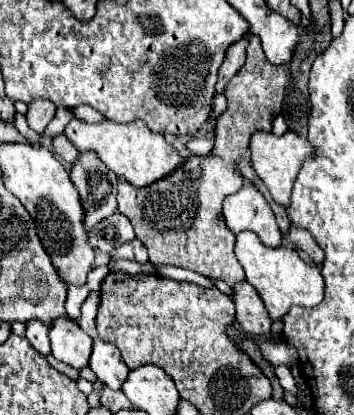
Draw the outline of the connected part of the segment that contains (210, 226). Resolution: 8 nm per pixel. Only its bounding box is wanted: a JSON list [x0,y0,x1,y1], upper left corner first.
[118,36,290,288]

